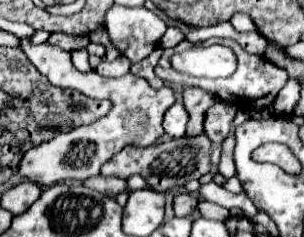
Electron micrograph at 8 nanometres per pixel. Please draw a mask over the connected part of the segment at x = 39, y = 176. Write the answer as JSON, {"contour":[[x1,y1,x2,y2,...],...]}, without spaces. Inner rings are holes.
{"contour":[[20,38,20,50,36,66,36,70,44,74,54,86,72,88,72,90,82,92,84,96,106,98,112,102,110,112,102,116,100,120,92,122,90,126,74,128,72,132,58,134,56,138,30,148,24,154,20,170,18,170,24,178,40,186,50,186,58,180,72,180,72,178,86,180,90,176,100,174,100,166,108,162,114,154,118,154,124,146,146,148,154,144,164,132,162,128,164,112,176,102,176,94,170,86,162,86,160,90,154,90,144,78,134,76,134,74,126,74,120,78,106,78,106,76,100,76,98,72,80,74,70,60,70,52,56,48,48,42,32,44,30,38]]}

